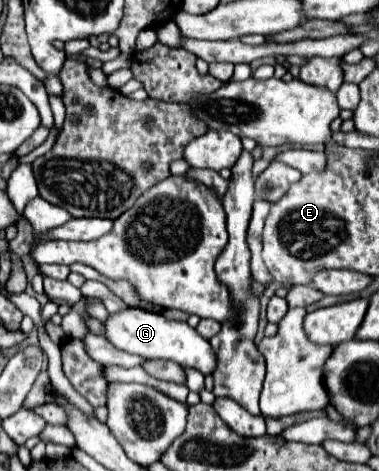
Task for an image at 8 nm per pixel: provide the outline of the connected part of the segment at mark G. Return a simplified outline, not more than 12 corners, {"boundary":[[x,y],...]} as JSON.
{"boundary":[[128,308],[106,340],[144,358],[214,374],[214,350],[188,322]]}

